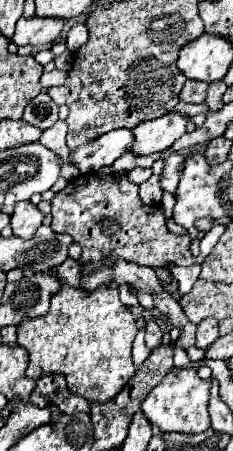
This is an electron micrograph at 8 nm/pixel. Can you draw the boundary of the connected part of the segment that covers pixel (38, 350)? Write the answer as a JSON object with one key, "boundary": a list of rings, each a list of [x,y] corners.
{"boundary":[[[63,286],[53,298],[45,316],[27,318],[17,326],[17,344],[29,352],[29,378],[65,374],[73,394],[89,402],[107,402],[131,380],[135,366],[131,346],[137,324],[129,308],[119,300],[117,288],[101,286],[93,292]]]}

